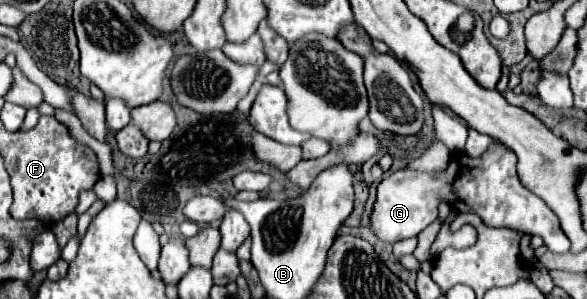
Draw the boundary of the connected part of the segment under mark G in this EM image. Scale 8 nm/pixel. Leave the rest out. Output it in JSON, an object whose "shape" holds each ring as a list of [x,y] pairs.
{"shape":[[[494,143],[482,157],[452,153],[446,169],[426,173],[416,169],[398,169],[378,185],[378,197],[372,213],[372,229],[384,243],[408,239],[426,229],[438,215],[440,201],[454,205],[458,213],[474,213],[490,227],[508,227],[520,233],[540,235],[552,253],[568,253],[570,241],[562,233],[558,217],[516,175],[516,157],[504,145]]]}

